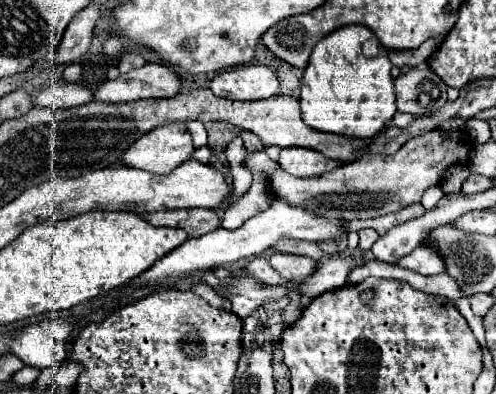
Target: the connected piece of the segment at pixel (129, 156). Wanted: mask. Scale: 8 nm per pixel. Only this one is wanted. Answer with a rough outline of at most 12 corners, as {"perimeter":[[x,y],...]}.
{"perimeter":[[183,122],[165,124],[125,150],[131,168],[169,174],[193,154]]}

